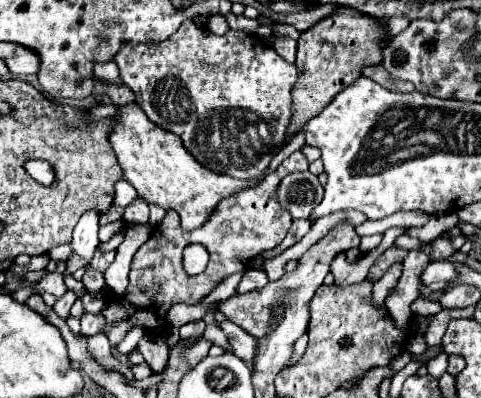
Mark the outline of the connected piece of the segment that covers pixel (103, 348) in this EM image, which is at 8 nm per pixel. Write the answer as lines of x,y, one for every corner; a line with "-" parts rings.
96,334
96,336
86,336
88,340
88,350
92,356
96,356
96,362
100,362
106,368
114,368
116,372
128,376
130,380
134,380
134,374
130,370
130,366
126,366
120,358
116,358
112,354
112,346
108,342
108,338
104,334

